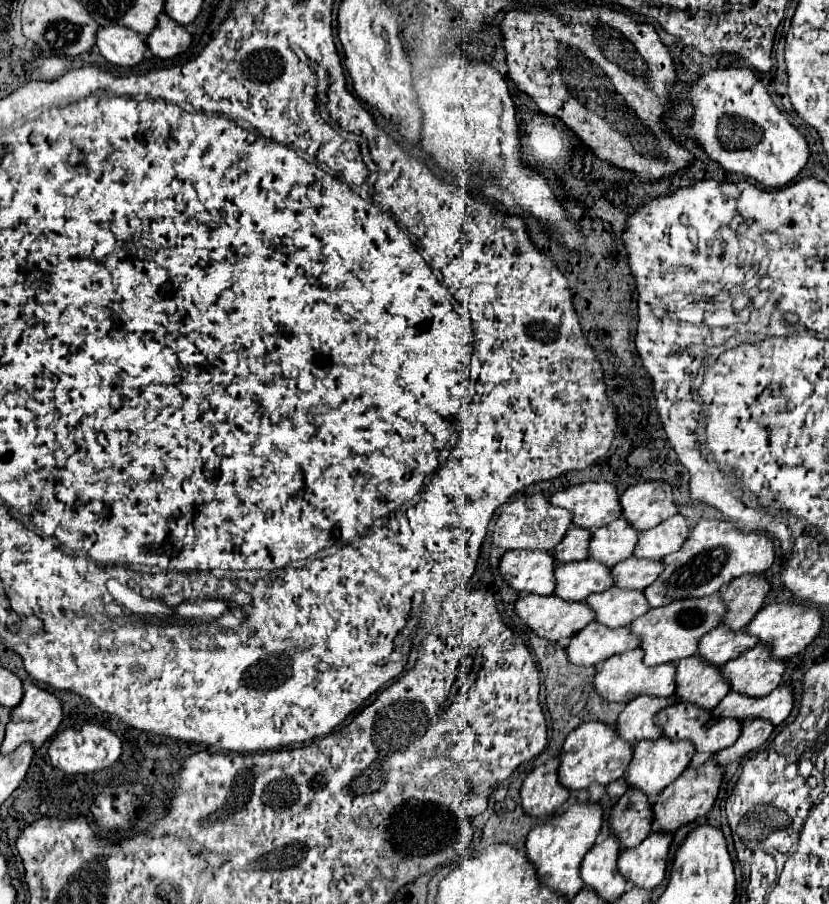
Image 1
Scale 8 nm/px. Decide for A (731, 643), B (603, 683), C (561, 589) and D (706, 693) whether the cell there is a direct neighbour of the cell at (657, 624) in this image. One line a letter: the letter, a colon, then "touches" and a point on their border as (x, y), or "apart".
A: touches (702, 636)
B: touches (649, 665)
C: apart
D: touches (686, 656)

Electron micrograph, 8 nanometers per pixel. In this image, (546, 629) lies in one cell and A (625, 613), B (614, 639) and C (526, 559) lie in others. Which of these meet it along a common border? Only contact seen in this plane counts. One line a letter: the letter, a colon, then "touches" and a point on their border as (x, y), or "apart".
A: touches (590, 608)
B: touches (582, 628)
C: touches (536, 594)

